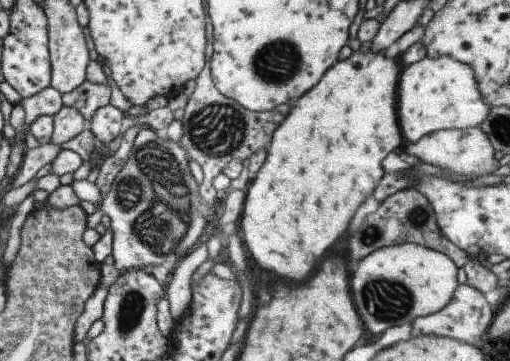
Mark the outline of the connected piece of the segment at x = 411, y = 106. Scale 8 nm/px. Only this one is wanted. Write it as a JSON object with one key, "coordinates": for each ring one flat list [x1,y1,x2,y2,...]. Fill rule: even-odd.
{"coordinates":[[452,57,428,58,414,62,400,72,397,87,397,118,402,136,408,142,445,129,481,127,491,107,476,86,472,68]]}

